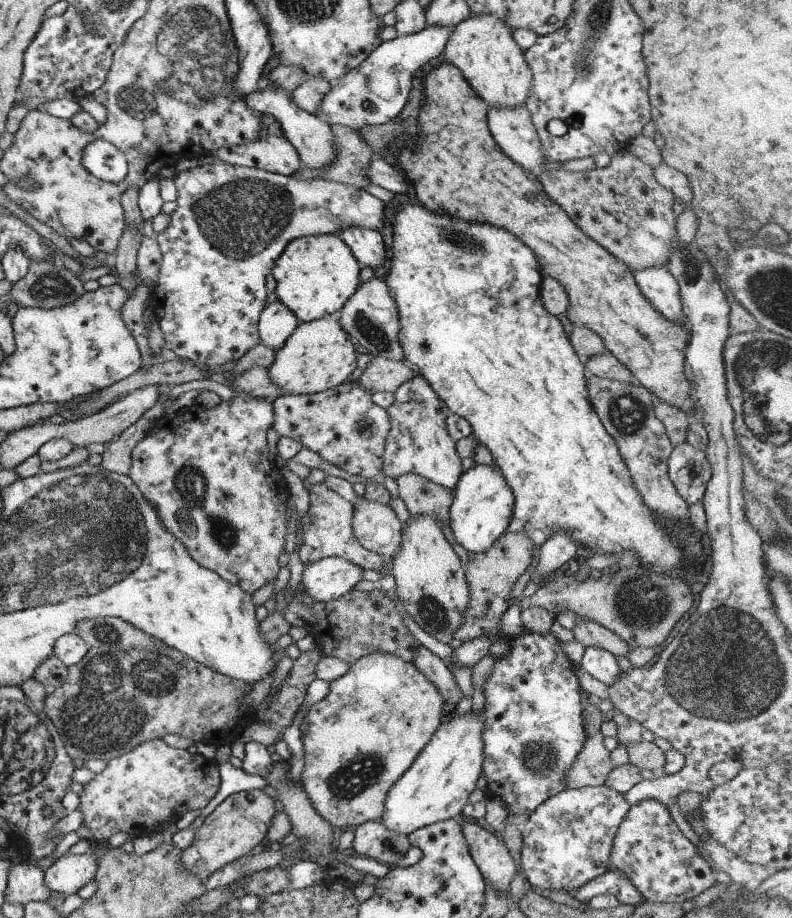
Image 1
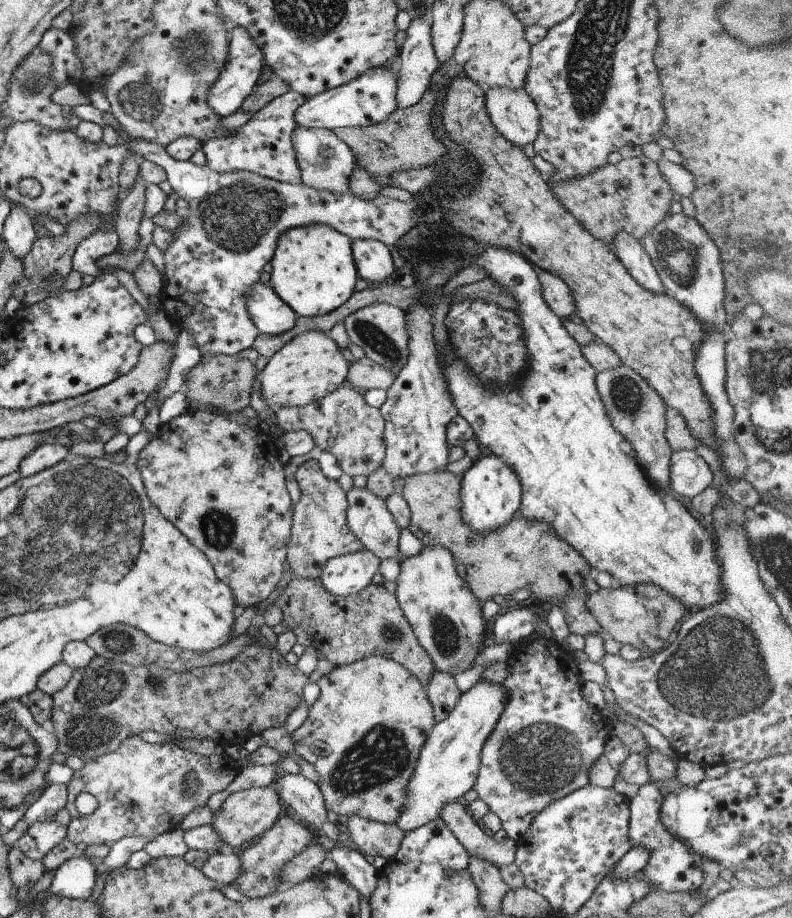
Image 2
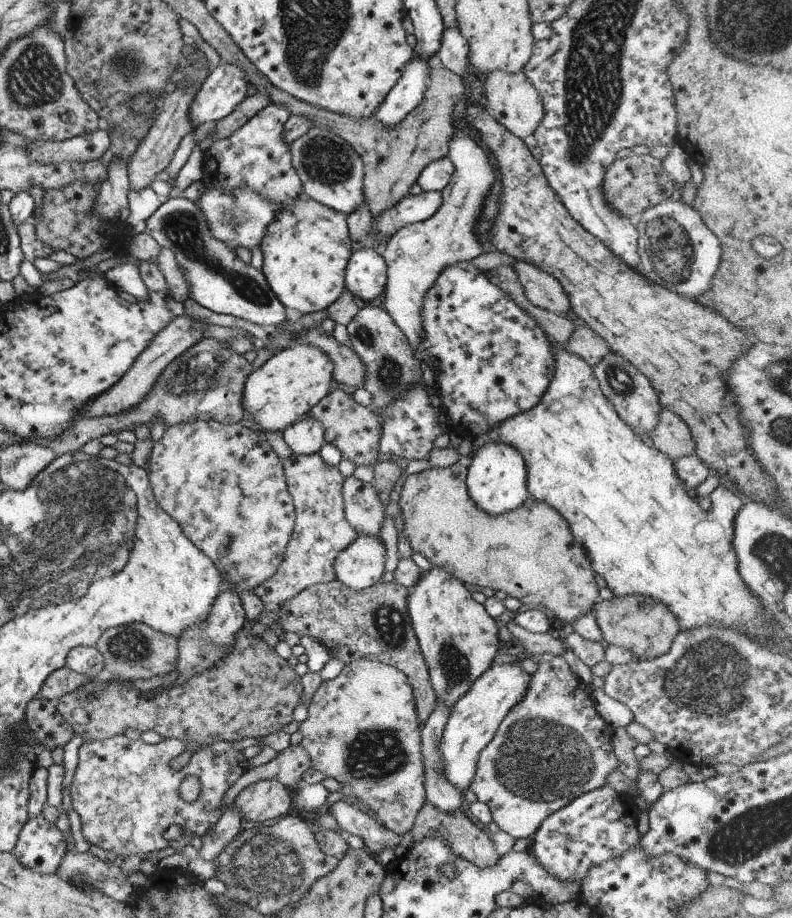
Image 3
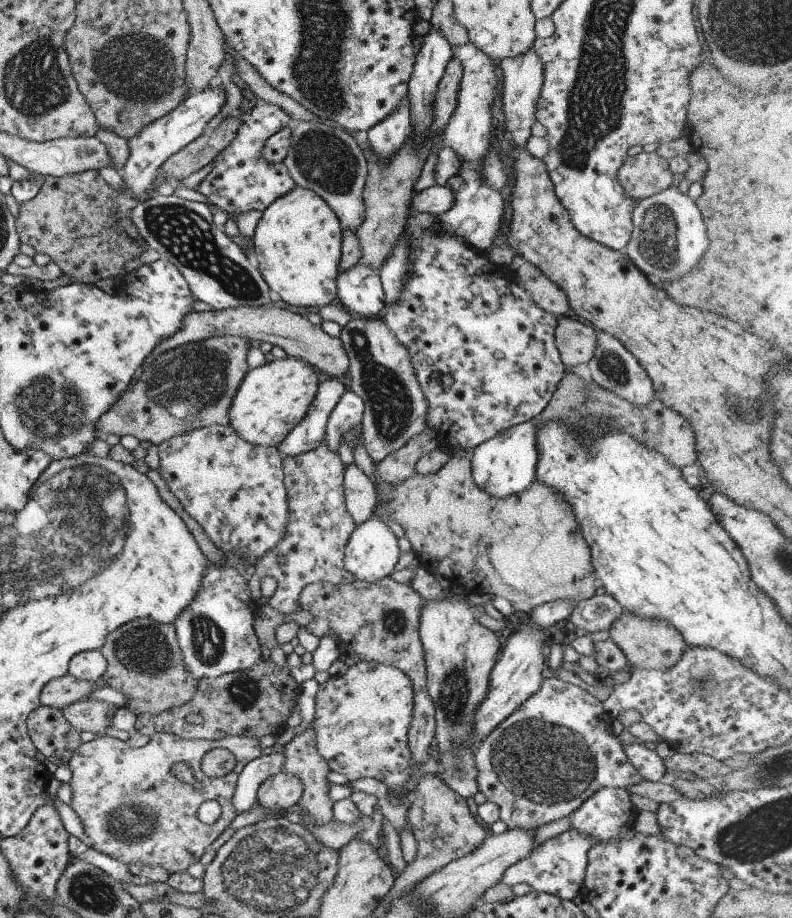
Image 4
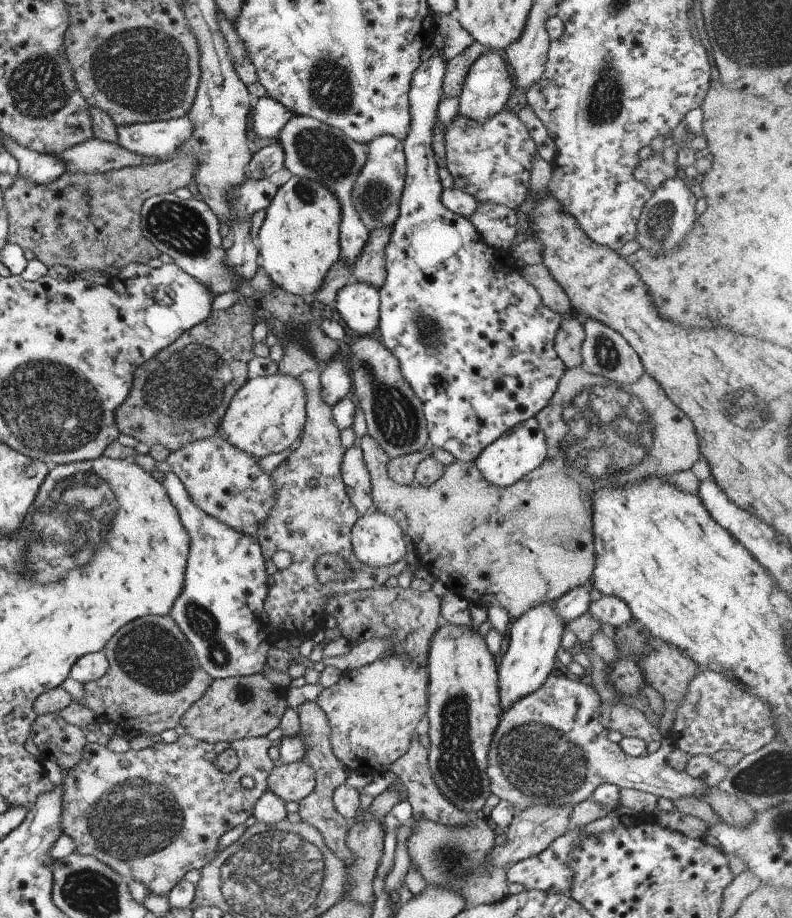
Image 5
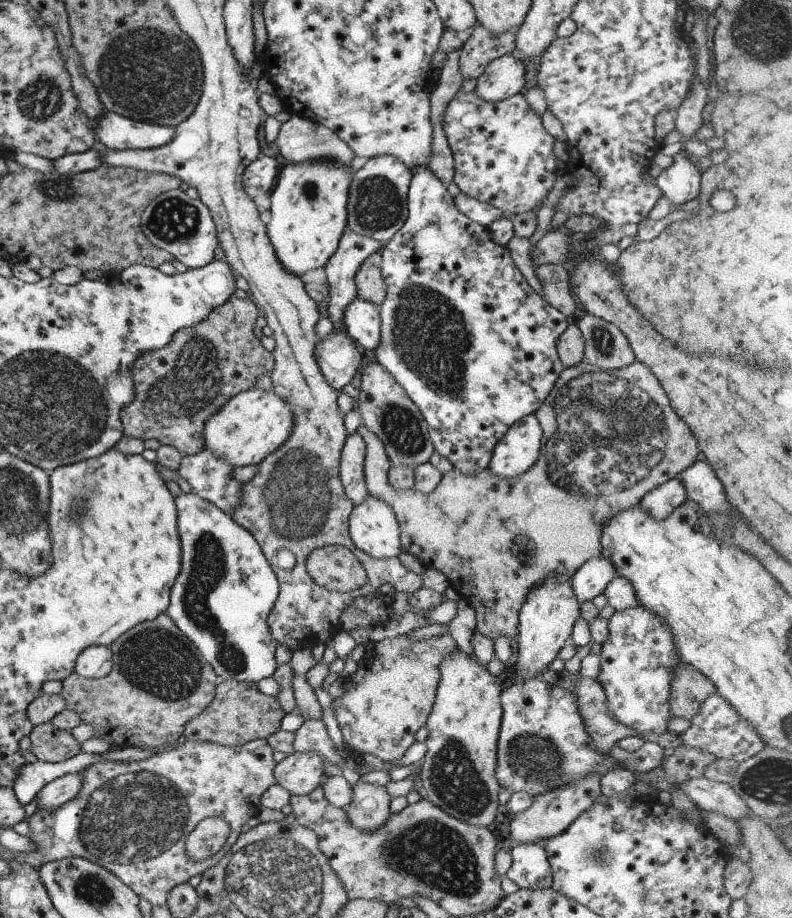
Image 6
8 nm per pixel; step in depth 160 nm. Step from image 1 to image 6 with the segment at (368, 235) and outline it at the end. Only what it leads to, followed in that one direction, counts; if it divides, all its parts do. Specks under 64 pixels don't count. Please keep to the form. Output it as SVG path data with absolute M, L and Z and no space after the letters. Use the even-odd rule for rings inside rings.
M355 298L345 307L343 316L346 334L367 354L373 352L380 341L378 309L369 301Z

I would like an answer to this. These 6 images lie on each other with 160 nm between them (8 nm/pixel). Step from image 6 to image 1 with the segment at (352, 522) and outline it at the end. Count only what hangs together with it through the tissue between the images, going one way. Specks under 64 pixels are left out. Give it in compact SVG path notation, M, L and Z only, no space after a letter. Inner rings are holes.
M326 557L303 565L300 588L309 600L336 600L362 580L362 569L339 557Z

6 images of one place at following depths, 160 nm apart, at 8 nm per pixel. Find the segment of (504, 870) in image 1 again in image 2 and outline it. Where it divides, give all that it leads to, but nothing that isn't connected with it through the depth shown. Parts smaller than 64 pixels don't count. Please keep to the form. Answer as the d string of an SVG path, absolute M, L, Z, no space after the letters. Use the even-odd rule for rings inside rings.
M451 801L444 804L437 818L453 833L467 854L493 863L497 868L514 862L518 841L507 839L498 843L492 836L485 835L475 823L465 804Z

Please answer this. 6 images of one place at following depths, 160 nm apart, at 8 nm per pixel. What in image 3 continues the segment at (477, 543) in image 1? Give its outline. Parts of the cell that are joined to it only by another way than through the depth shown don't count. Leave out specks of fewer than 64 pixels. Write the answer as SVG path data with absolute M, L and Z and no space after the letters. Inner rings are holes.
M490 441L472 454L466 468L465 481L469 498L488 515L498 515L517 508L529 494L526 487L526 470L521 453L507 443Z

